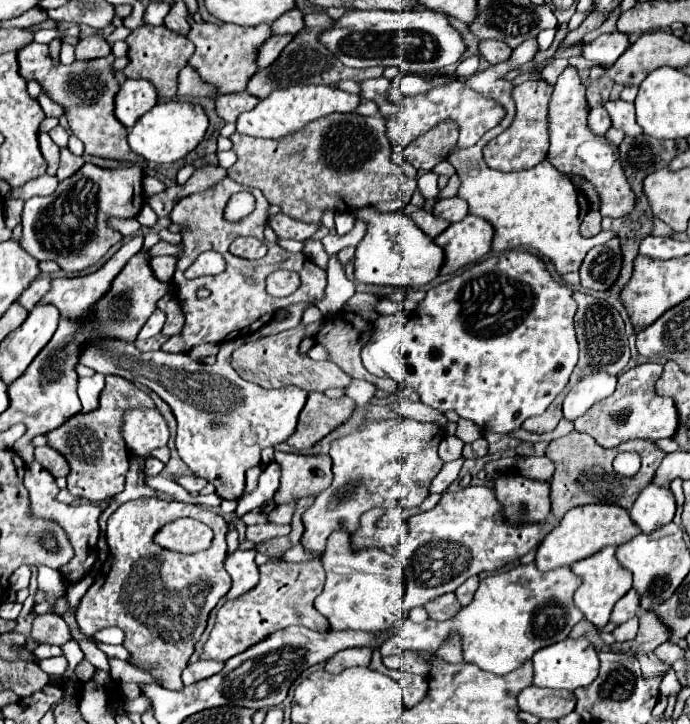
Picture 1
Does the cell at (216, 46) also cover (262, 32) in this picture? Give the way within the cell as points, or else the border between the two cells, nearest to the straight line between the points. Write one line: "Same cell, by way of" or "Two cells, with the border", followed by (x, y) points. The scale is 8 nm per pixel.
Same cell, by way of (237, 51)

